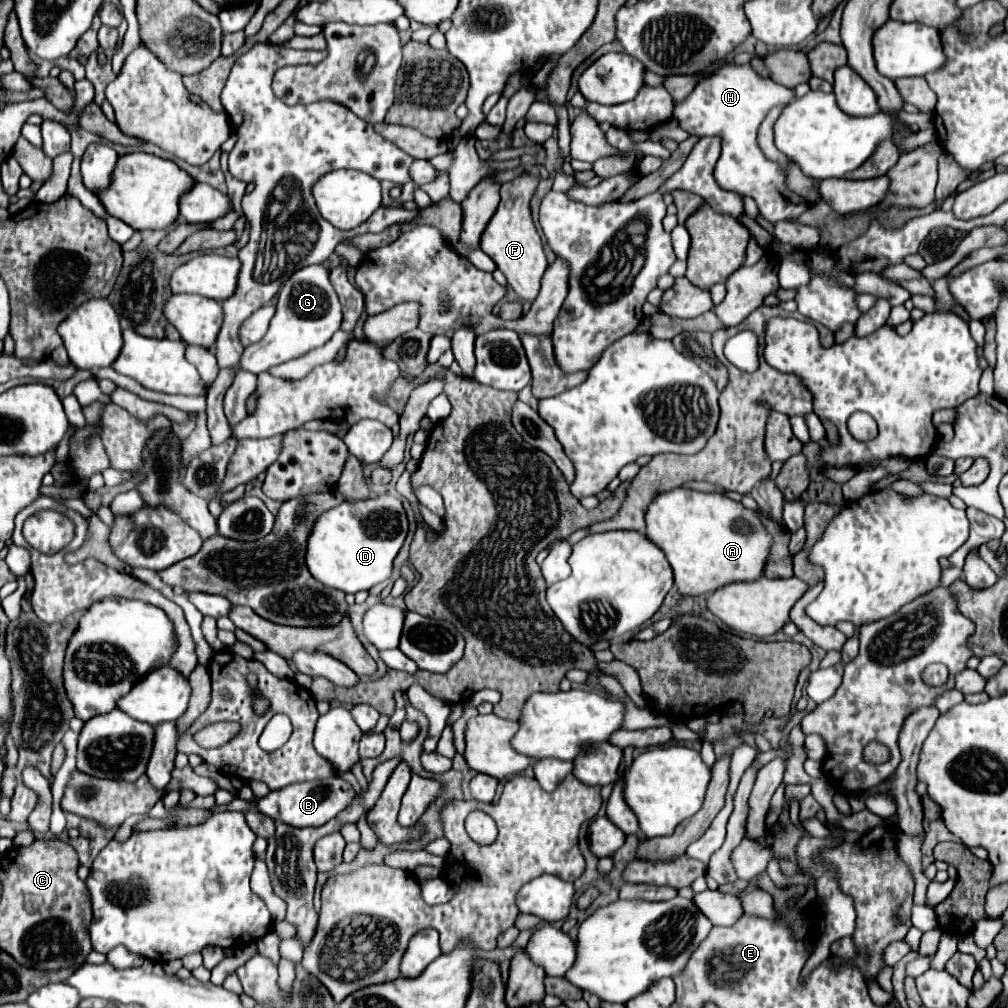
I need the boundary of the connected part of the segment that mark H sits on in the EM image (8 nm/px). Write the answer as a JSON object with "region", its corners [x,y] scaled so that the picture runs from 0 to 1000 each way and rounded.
{"region":[[[715,64],[709,76],[693,80],[684,98],[672,104],[668,116],[674,118],[674,126],[691,136],[715,136],[715,156],[708,168],[708,177],[719,189],[745,193],[753,205],[753,211],[769,221],[773,217],[789,217],[801,209],[801,195],[783,189],[781,166],[765,160],[757,154],[751,142],[751,128],[767,106],[779,106],[789,98],[789,90],[771,84],[765,78],[755,76],[745,64]]]}

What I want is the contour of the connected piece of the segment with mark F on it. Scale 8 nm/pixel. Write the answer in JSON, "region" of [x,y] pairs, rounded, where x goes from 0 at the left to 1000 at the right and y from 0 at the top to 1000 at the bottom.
{"region":[[[519,172],[513,178],[499,182],[495,205],[491,213],[487,215],[483,227],[479,229],[479,237],[477,237],[479,251],[483,251],[493,261],[493,267],[503,275],[505,285],[511,289],[511,293],[519,301],[531,299],[531,295],[535,293],[537,275],[543,267],[543,255],[541,255],[537,235],[529,223],[527,207],[525,207],[525,199],[531,186],[533,186],[533,176],[525,172]]]}

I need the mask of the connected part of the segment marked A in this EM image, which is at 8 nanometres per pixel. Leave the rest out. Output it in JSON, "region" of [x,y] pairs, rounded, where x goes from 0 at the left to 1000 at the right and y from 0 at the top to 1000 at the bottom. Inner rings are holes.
{"region":[[[678,483],[654,489],[640,509],[640,519],[640,533],[660,549],[670,570],[670,580],[678,590],[701,590],[705,584],[721,580],[721,576],[747,576],[749,572],[757,570],[759,553],[765,543],[765,531],[759,527],[749,507],[739,505],[735,499],[725,497],[715,489],[695,489]]]}

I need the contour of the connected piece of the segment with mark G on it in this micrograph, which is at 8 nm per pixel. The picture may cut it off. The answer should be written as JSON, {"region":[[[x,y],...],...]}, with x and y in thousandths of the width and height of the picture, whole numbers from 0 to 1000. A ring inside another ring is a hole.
{"region":[[[307,263],[293,269],[289,277],[283,279],[275,295],[275,311],[269,316],[265,332],[261,338],[245,344],[239,354],[241,366],[249,366],[253,372],[322,342],[338,324],[338,301],[326,279],[326,267],[322,263]]]}

